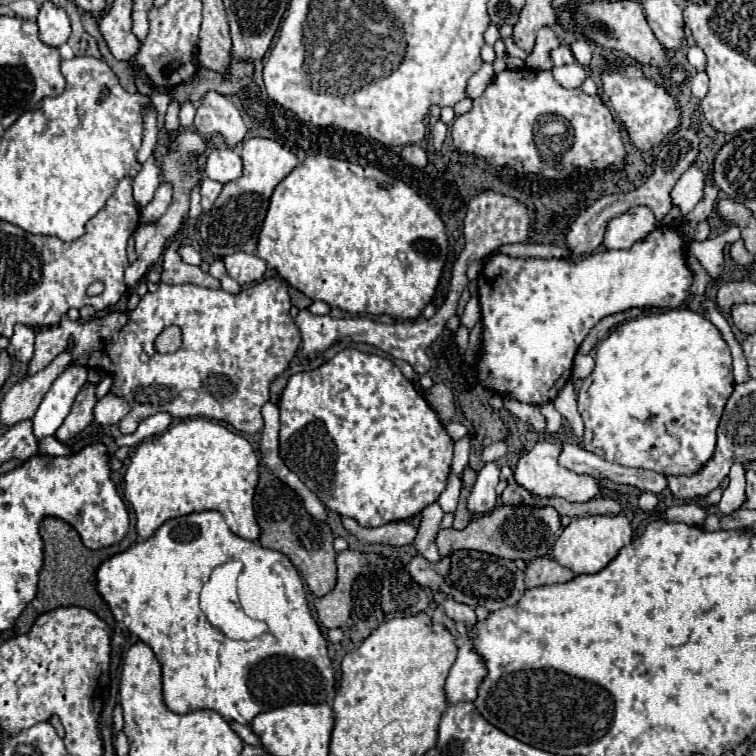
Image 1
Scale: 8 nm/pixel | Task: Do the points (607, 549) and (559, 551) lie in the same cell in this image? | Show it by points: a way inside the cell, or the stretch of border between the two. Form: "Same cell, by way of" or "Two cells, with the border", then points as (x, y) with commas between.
Same cell, by way of (598, 545)

